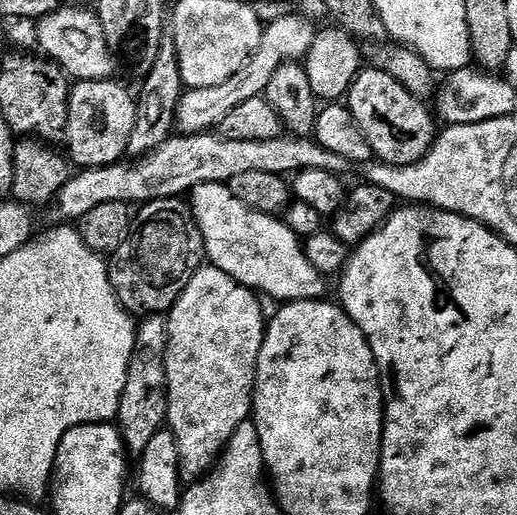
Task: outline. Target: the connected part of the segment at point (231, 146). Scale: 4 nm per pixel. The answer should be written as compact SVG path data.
M211 131L173 135L161 143L161 147L138 159L76 172L53 202L54 220L59 223L82 222L83 217L89 215L93 207L101 207L101 203L146 203L166 197L183 197L198 185L230 183L237 179L237 175L245 175L245 171L296 175L303 169L313 168L343 175L349 162L311 137L284 135L277 139L231 139Z

